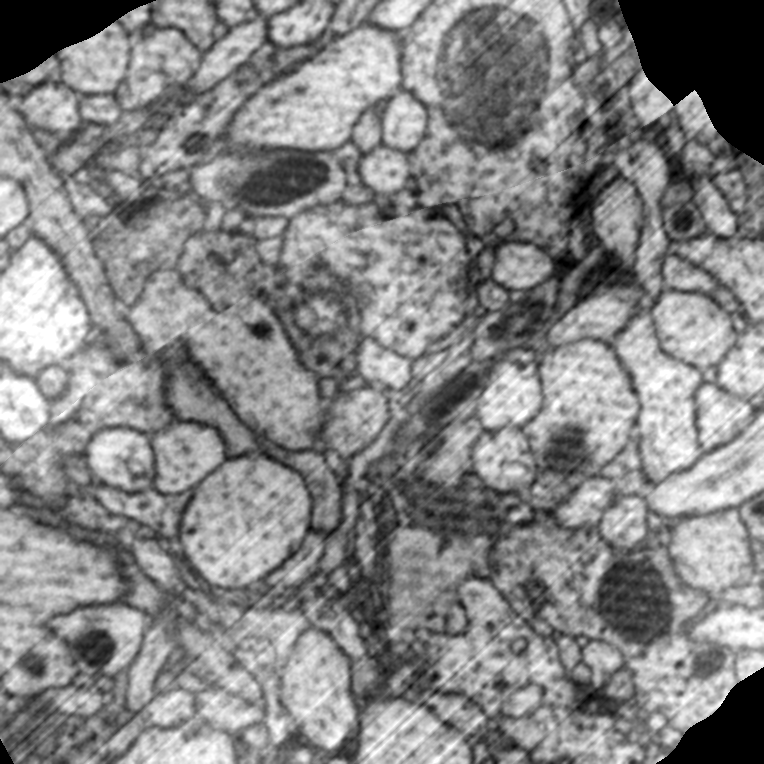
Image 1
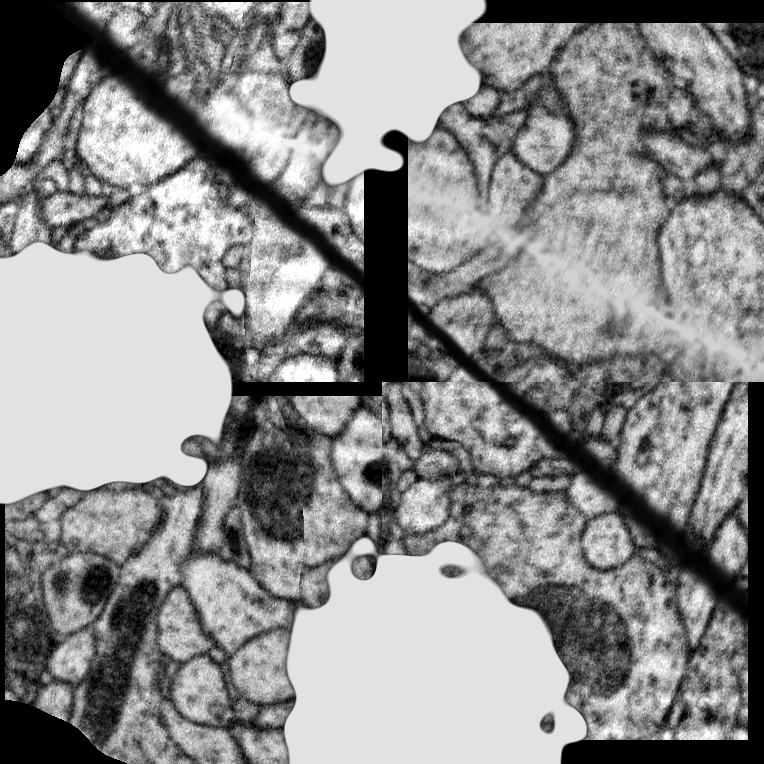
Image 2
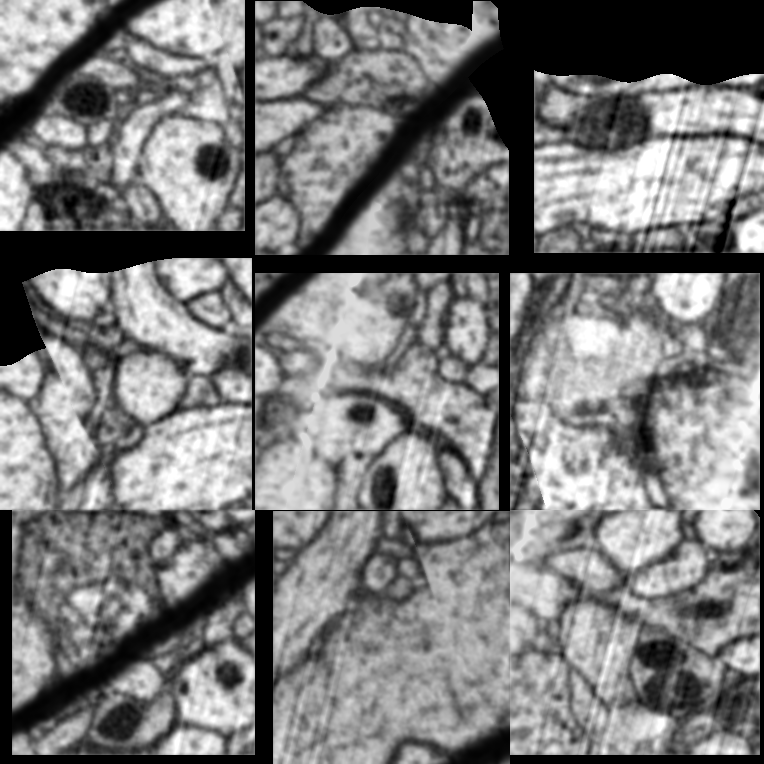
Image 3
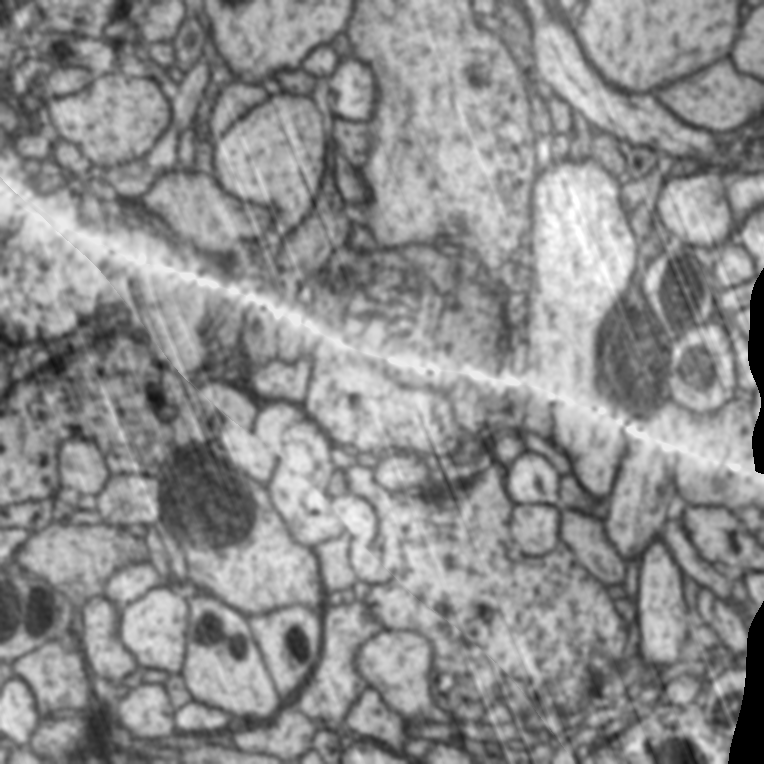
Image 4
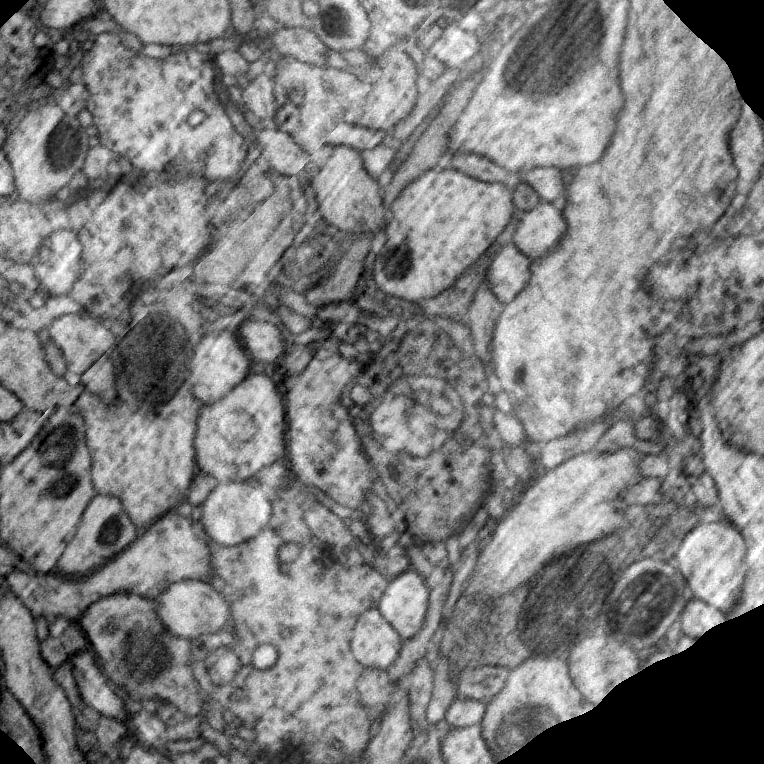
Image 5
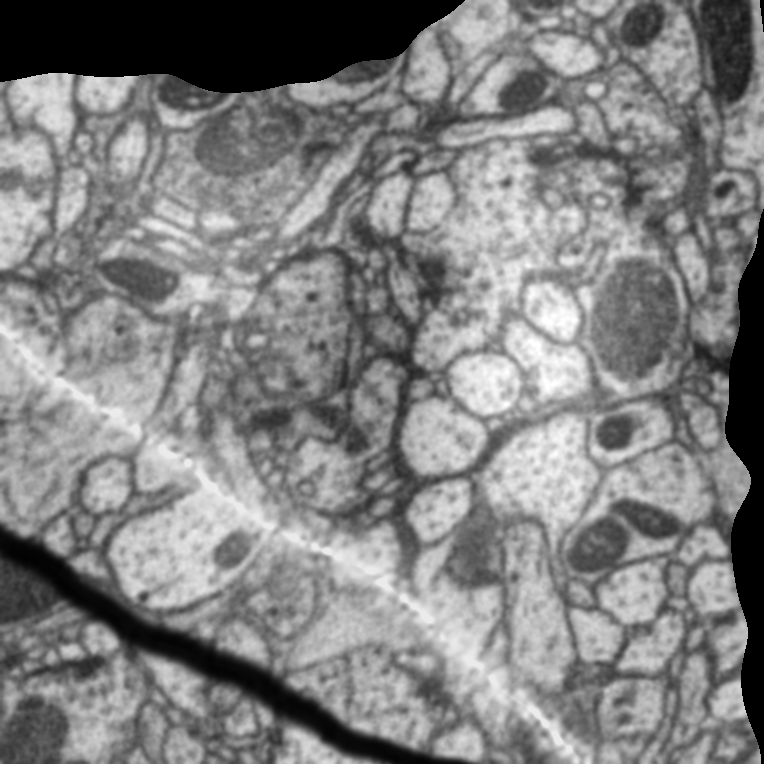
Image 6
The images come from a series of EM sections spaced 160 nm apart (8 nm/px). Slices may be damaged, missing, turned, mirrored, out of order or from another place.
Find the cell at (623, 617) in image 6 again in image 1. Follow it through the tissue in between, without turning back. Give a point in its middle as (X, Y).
(667, 386)

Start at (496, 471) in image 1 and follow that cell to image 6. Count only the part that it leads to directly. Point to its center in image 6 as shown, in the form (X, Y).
(440, 505)

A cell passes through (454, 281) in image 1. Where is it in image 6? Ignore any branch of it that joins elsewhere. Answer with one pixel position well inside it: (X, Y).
(338, 469)

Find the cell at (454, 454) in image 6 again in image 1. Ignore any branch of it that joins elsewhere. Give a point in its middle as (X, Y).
(512, 396)

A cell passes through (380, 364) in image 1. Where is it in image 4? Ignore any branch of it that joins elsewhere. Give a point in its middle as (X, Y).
(288, 383)

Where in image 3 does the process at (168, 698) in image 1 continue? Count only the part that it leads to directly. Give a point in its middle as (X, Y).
(61, 133)

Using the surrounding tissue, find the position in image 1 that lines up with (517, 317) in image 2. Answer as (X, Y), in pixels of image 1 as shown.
(279, 389)

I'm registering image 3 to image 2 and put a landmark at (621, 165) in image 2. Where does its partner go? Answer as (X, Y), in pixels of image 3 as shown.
(401, 671)

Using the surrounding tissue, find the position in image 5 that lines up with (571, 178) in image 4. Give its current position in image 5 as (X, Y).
(642, 433)

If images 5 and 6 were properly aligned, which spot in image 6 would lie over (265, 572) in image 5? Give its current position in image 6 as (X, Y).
(492, 322)

